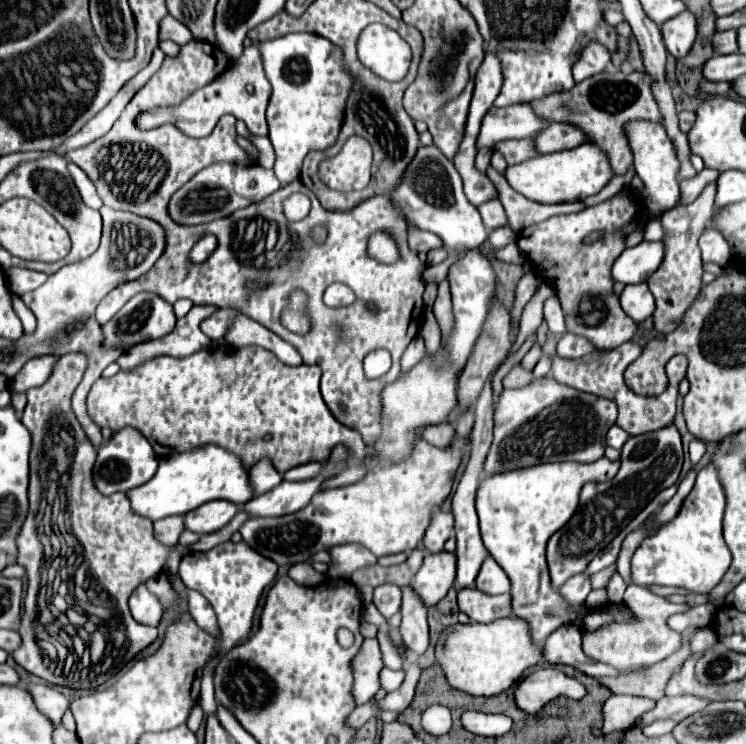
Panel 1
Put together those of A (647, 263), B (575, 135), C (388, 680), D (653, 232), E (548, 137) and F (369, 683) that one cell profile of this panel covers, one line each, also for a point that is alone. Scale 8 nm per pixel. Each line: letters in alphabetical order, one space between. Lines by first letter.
A
B E
C
D
F

